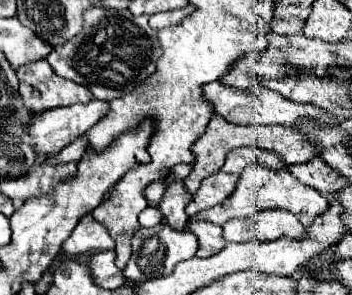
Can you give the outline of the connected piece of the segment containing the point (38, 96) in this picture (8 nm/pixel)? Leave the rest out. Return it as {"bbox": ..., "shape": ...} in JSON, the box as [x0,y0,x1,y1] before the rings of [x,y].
{"bbox":[17,59,93,113],"shape":[[[45,59],[19,67],[17,77],[21,81],[19,93],[25,101],[25,107],[33,113],[43,113],[45,109],[67,107],[75,103],[89,103],[93,99],[85,85],[57,77]]]}

